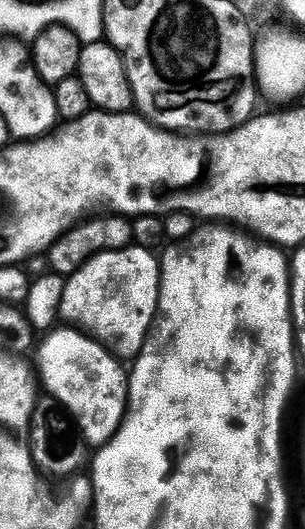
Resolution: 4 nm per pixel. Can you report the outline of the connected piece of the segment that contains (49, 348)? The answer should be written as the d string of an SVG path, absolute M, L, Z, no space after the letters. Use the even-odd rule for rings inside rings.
M58 327L43 337L36 349L36 373L44 389L46 384L45 392L72 414L91 446L106 445L122 428L128 408L128 373L122 370L123 362L102 342L77 327Z

